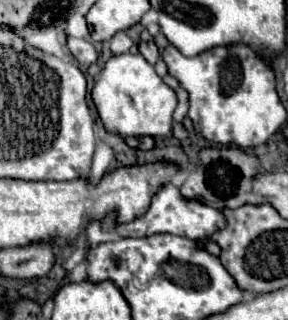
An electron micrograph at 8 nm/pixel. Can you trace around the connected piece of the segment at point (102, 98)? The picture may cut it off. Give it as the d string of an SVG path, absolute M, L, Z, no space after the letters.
M114 55L108 59L92 89L92 101L108 133L122 137L160 137L172 129L172 111L176 109L174 91L156 75L154 67L142 55Z

